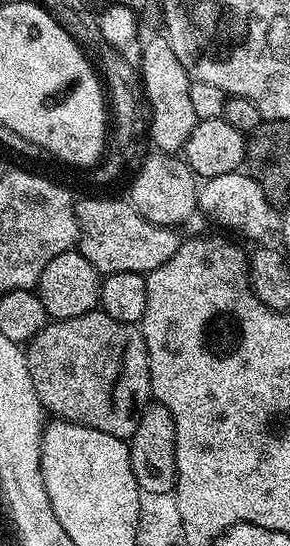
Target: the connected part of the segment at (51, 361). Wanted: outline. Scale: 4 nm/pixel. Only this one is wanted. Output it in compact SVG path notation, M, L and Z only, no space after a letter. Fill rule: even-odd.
M102 310L86 312L77 318L51 320L26 345L25 355L40 404L52 417L68 420L70 424L84 424L127 442L137 430L141 414L152 403L151 371L142 331L136 325L109 318Z

